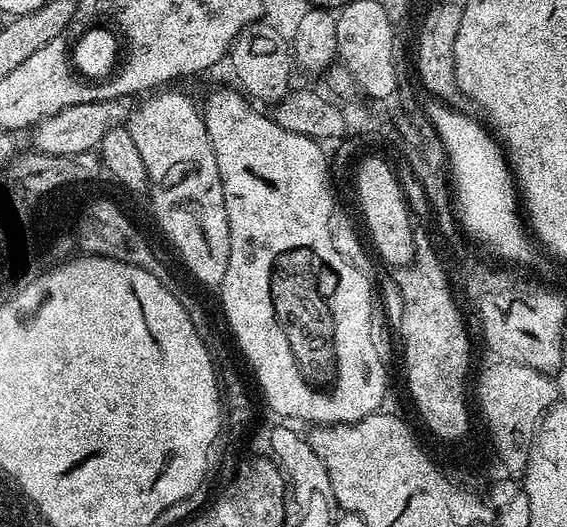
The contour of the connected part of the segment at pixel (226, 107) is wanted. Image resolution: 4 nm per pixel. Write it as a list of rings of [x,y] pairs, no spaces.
[[[222,88],[214,92],[206,100],[206,108],[201,109],[203,120],[206,122],[208,138],[212,142],[212,150],[216,154],[216,166],[220,170],[222,189],[224,190],[224,210],[228,218],[228,230],[230,231],[230,253],[228,254],[228,270],[224,270],[224,278],[220,285],[222,291],[222,312],[242,347],[248,363],[254,367],[254,376],[262,387],[262,396],[266,404],[275,412],[275,417],[291,416],[294,420],[311,420],[314,426],[323,424],[355,424],[357,420],[363,420],[365,416],[373,416],[375,412],[383,407],[382,399],[386,396],[386,368],[382,365],[382,356],[378,353],[378,344],[374,341],[373,324],[378,320],[378,304],[374,301],[376,294],[375,286],[366,285],[366,280],[354,270],[338,268],[336,272],[328,274],[324,268],[312,268],[312,280],[310,288],[306,292],[300,292],[298,284],[298,272],[296,270],[296,258],[308,258],[310,254],[318,254],[312,258],[322,258],[330,252],[326,246],[330,246],[327,240],[327,213],[330,212],[331,199],[336,195],[335,189],[330,189],[330,172],[326,169],[326,156],[322,153],[323,145],[317,139],[311,139],[300,133],[290,132],[286,126],[261,116],[254,108],[249,108],[247,97],[241,91],[233,92],[230,88]]]

